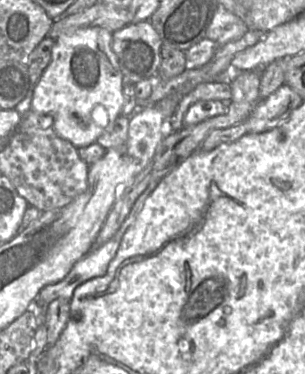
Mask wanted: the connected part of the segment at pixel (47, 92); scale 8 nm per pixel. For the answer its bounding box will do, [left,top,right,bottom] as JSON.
[31,27,124,148]

